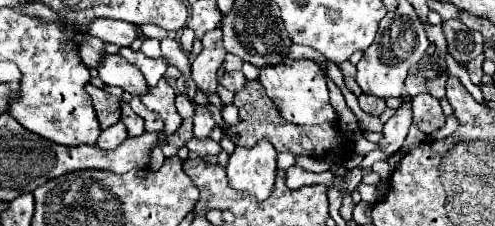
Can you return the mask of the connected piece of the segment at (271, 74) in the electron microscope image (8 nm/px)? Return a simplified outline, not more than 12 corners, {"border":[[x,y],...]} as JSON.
{"border":[[266,65],[258,81],[296,125],[336,119],[322,67]]}

